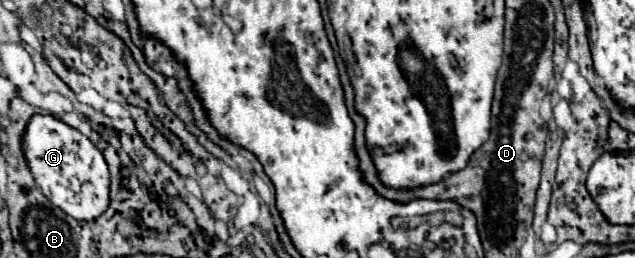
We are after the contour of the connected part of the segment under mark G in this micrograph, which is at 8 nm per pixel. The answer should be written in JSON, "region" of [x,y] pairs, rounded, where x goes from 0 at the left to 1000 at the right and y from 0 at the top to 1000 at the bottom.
{"region":[[[54,446],[41,500],[38,593],[66,748],[123,857],[154,849],[173,795],[173,663],[157,578],[126,508],[82,446]]]}

